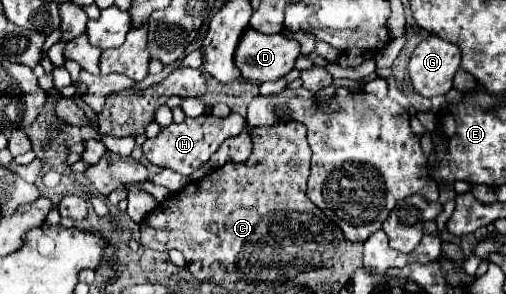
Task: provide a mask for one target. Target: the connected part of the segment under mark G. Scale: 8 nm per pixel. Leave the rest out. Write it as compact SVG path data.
M425 38L409 58L413 90L425 98L445 96L453 88L453 76L461 64L461 50L443 38Z

